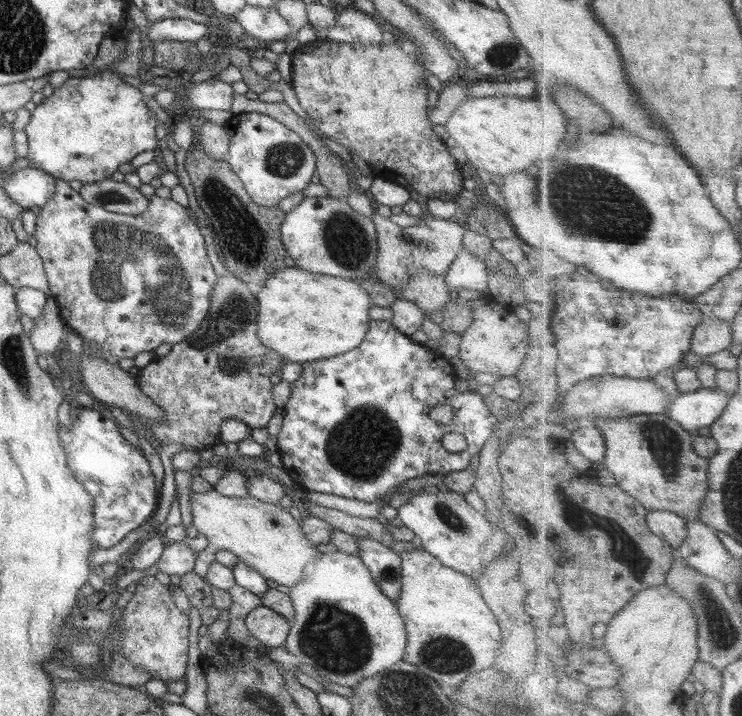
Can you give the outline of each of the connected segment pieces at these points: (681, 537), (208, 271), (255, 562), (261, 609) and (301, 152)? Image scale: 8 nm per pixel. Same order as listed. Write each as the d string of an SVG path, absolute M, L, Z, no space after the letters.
M652 510L648 514L648 522L651 524L652 531L672 544L676 550L687 543L688 520L679 513L668 510Z
M56 178L57 190L52 199L41 206L37 216L35 236L36 250L42 257L43 266L47 276L52 299L58 305L60 316L67 327L82 337L83 342L96 344L98 350L110 352L110 354L120 358L134 358L140 352L150 352L158 348L160 344L176 344L188 339L194 332L200 328L200 323L208 314L210 301L212 300L212 289L216 284L217 277L212 268L212 264L206 253L206 240L200 233L200 227L189 213L187 208L177 204L171 198L159 198L155 195L149 199L148 210L140 216L128 216L117 212L110 212L101 206L90 204L82 199L82 196L76 190L72 190L68 182Z
M193 488L190 494L192 507L192 525L199 534L208 538L209 546L197 556L194 572L204 577L210 564L215 561L214 553L228 550L238 556L241 562L262 574L267 580L286 587L297 586L305 578L306 569L321 556L316 544L311 544L288 507L262 502L252 495L232 497L218 490L197 492Z
M264 605L254 608L244 619L248 632L270 648L285 646L290 621Z
M238 114L232 116L224 126L230 137L226 161L256 204L266 208L278 207L284 198L303 192L312 182L316 172L316 154L300 135L278 120L264 114Z

